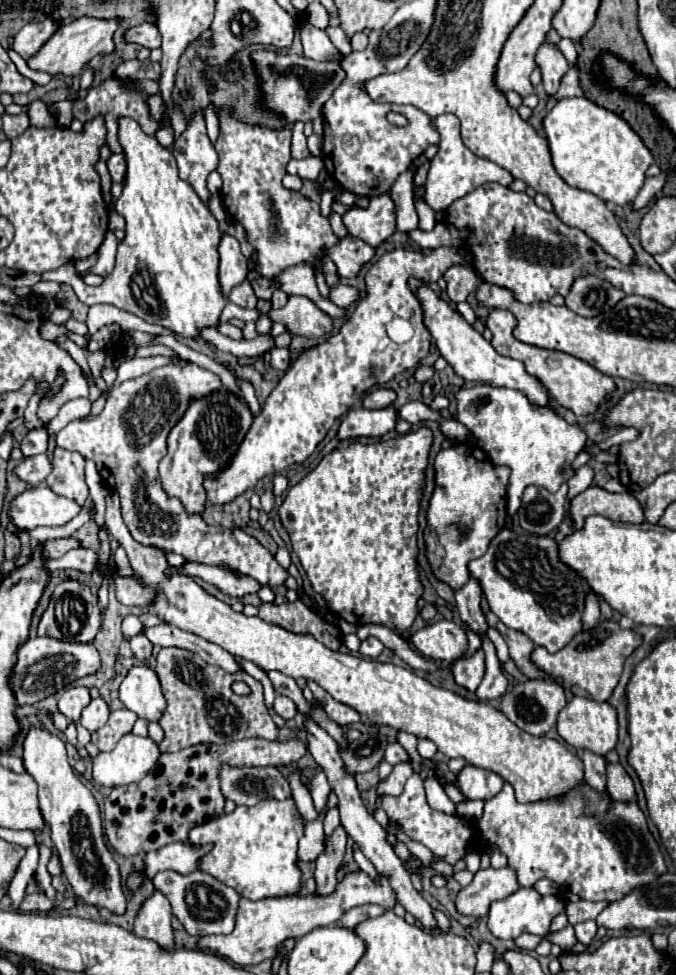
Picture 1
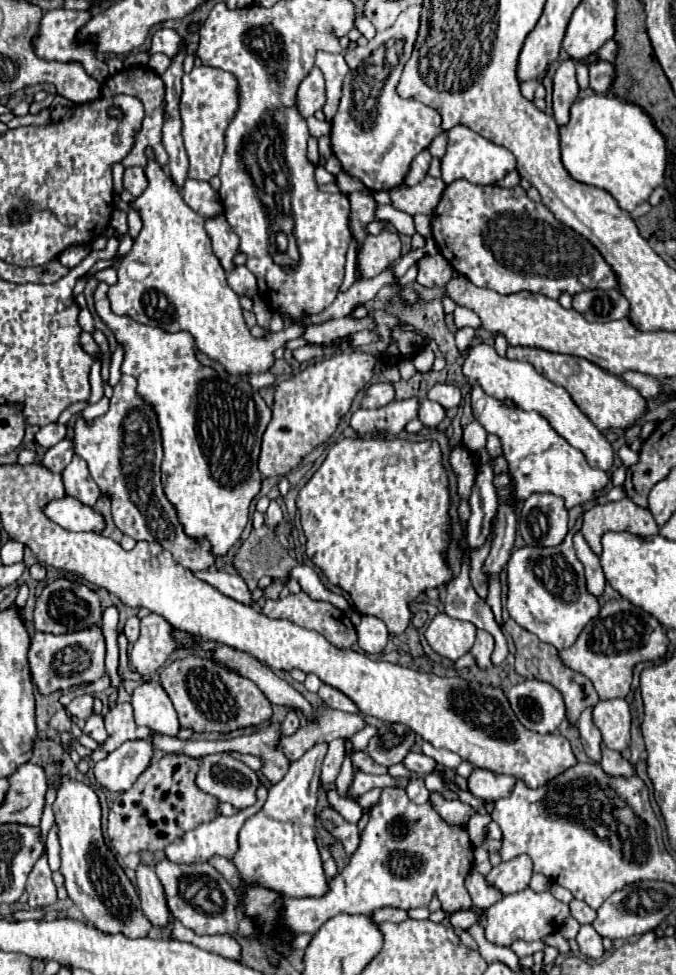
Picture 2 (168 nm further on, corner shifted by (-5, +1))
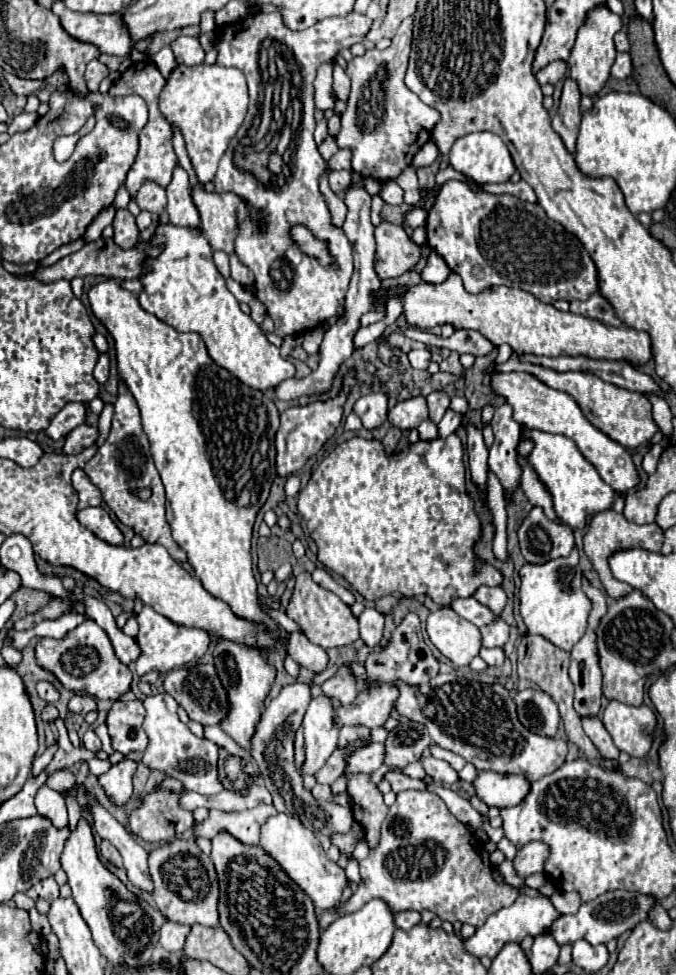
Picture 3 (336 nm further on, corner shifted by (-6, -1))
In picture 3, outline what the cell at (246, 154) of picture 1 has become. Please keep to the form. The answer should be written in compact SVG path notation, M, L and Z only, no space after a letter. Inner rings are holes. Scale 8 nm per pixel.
M255 13L245 17L243 21L219 27L217 29L217 65L223 67L237 67L245 73L249 85L249 111L245 115L243 125L239 127L237 135L231 139L229 149L221 157L219 171L213 179L217 193L235 193L249 205L249 217L239 223L239 233L235 239L235 255L239 261L255 273L255 291L257 299L265 305L269 317L275 321L275 333L285 337L289 333L305 333L319 323L327 321L329 317L337 315L343 305L345 291L349 287L349 279L353 275L353 261L351 261L351 243L345 237L343 229L333 225L329 207L319 193L319 175L327 167L323 157L317 151L313 141L313 79L317 67L329 59L333 59L341 49L361 43L371 27L371 19L363 13L347 13L343 17L327 17L305 31L291 31L281 13ZM281 155L283 167L271 169L271 157ZM295 225L307 227L319 241L327 241L329 253L335 257L333 267L321 265L315 257L305 255L299 245L291 239L291 229Z

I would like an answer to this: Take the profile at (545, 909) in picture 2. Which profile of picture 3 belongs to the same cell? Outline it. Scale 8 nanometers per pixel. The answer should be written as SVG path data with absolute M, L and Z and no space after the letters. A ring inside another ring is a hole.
M519 895L513 905L503 907L503 909L495 911L493 915L489 915L489 917L487 917L487 923L485 923L483 927L479 927L473 937L465 939L465 949L467 949L471 955L475 955L475 957L487 955L487 957L493 959L493 957L501 951L501 947L503 947L505 943L509 943L509 941L521 943L527 935L537 937L537 935L547 933L547 931L551 929L553 921L555 921L559 915L561 915L561 913L551 905L549 897L527 897L527 895Z

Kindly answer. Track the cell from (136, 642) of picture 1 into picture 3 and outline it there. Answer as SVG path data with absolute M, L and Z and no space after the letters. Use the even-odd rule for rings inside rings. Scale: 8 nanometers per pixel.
M149 605L143 607L143 611L137 615L137 621L139 621L139 635L135 637L135 641L141 649L141 653L135 661L135 671L139 675L145 675L149 671L159 671L159 675L165 675L175 667L183 667L187 663L203 657L211 643L211 637L205 631L179 627L179 625L171 623L169 619L165 619L163 615L155 613L153 607L149 607Z

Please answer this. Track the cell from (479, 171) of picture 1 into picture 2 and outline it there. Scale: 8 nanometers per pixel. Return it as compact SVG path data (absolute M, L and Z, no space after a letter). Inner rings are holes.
M464 125L450 129L448 151L442 157L442 179L444 179L444 183L452 183L456 179L466 179L474 185L492 185L514 169L516 169L516 159L506 147L500 147L500 145L484 139L482 135L478 135L476 131L468 129Z

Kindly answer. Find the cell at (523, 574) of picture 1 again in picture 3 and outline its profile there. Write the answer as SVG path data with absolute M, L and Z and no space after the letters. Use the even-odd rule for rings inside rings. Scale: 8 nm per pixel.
M573 549L569 557L551 559L543 565L525 563L519 569L519 613L529 635L541 635L563 651L571 651L573 645L585 635L587 619L591 611L591 599L583 593L583 573L579 567L579 551Z

